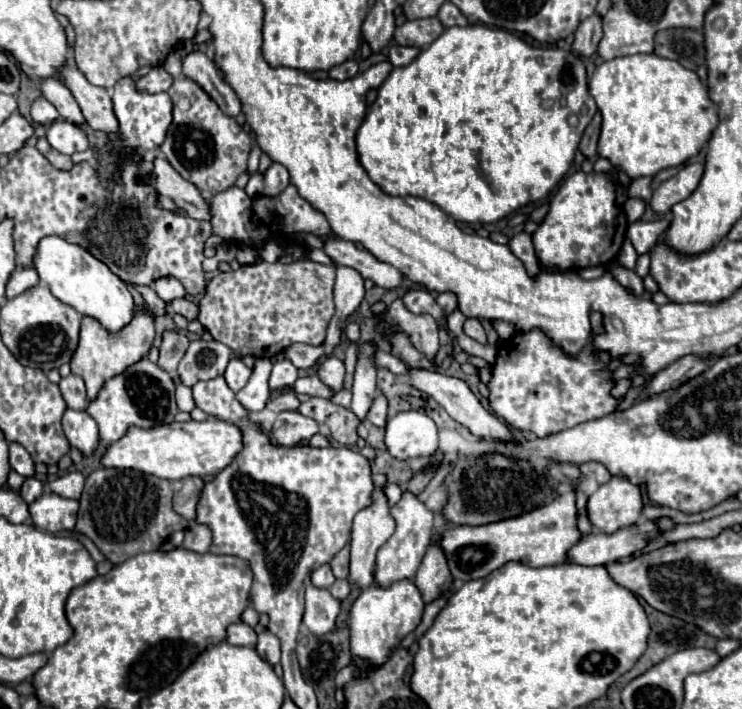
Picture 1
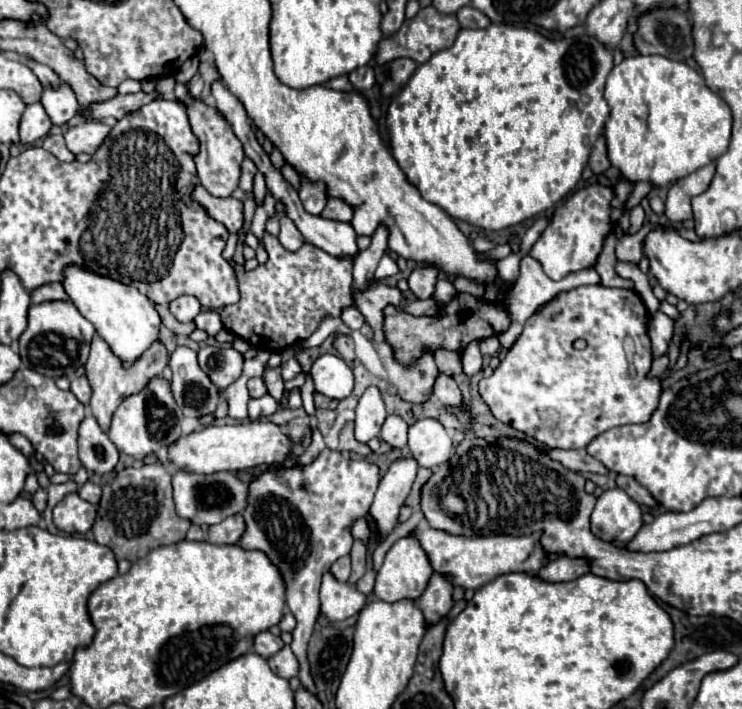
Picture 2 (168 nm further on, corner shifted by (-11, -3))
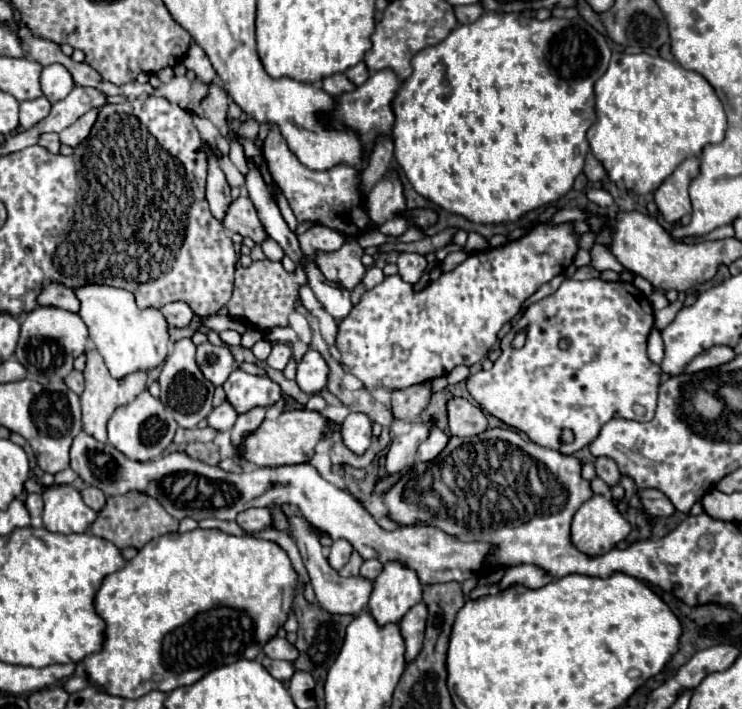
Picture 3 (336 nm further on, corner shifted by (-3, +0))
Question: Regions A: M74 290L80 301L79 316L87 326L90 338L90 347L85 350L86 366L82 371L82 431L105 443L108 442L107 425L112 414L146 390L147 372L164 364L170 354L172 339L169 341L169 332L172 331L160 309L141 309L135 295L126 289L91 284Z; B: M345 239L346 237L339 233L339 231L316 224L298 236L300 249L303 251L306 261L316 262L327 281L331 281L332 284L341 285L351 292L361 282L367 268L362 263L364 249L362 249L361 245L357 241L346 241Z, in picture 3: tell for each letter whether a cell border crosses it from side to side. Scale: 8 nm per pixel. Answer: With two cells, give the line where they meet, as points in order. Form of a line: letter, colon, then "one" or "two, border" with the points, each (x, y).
A: two, border (90, 347), (97, 351), (107, 371), (115, 378), (137, 370), (146, 372)
B: two, border (345, 240), (334, 251), (318, 250), (314, 254), (314, 260)

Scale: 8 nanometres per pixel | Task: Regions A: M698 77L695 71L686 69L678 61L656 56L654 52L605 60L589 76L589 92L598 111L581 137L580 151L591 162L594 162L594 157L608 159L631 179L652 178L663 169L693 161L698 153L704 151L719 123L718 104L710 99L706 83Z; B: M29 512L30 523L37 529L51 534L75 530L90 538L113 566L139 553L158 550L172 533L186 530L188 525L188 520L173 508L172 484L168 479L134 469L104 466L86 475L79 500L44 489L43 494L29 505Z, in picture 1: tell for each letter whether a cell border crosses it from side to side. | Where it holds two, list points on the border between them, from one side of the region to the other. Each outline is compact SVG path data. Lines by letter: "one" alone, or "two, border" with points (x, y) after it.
A: two, border (598, 110), (601, 119), (599, 137), (596, 143), (596, 154), (598, 156)
B: two, border (79, 500), (76, 515), (75, 529)

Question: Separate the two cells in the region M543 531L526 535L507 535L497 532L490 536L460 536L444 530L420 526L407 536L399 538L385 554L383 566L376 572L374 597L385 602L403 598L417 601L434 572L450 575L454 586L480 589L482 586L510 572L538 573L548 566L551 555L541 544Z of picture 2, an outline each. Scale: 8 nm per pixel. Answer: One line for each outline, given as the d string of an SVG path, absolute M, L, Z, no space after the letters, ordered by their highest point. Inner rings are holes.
M420 526L414 530L414 536L421 543L434 572L450 575L454 586L463 589L480 589L482 586L510 572L538 573L548 566L551 555L541 544L543 531L534 531L526 535L507 535L497 532L490 536L460 536L444 530Z
M410 533L407 536L399 538L389 551L385 554L385 559L380 570L376 572L376 581L374 584L374 597L385 602L397 602L403 598L410 598L417 601L421 593L427 587L429 579L433 575L433 567L427 557L421 543Z

